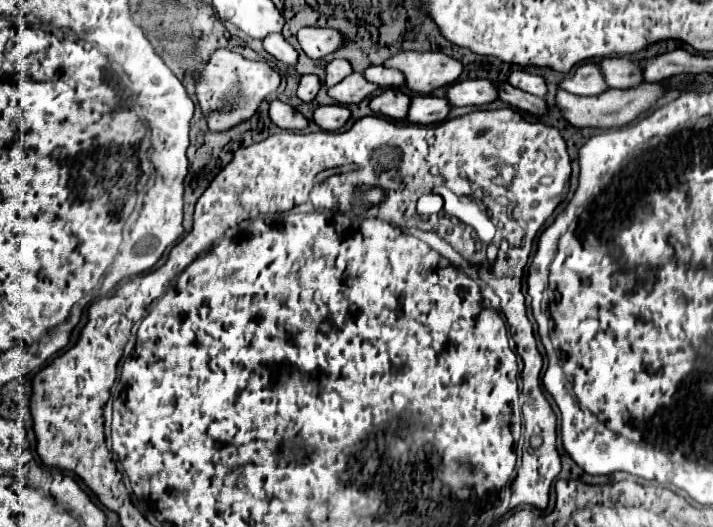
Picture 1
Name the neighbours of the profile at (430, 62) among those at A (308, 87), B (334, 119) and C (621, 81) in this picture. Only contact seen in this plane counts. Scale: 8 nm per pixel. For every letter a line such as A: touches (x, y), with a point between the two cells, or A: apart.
A: apart
B: apart
C: apart

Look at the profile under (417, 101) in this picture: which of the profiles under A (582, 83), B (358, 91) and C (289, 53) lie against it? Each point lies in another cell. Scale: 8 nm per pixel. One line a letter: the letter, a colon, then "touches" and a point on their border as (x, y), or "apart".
A: apart
B: apart
C: apart

